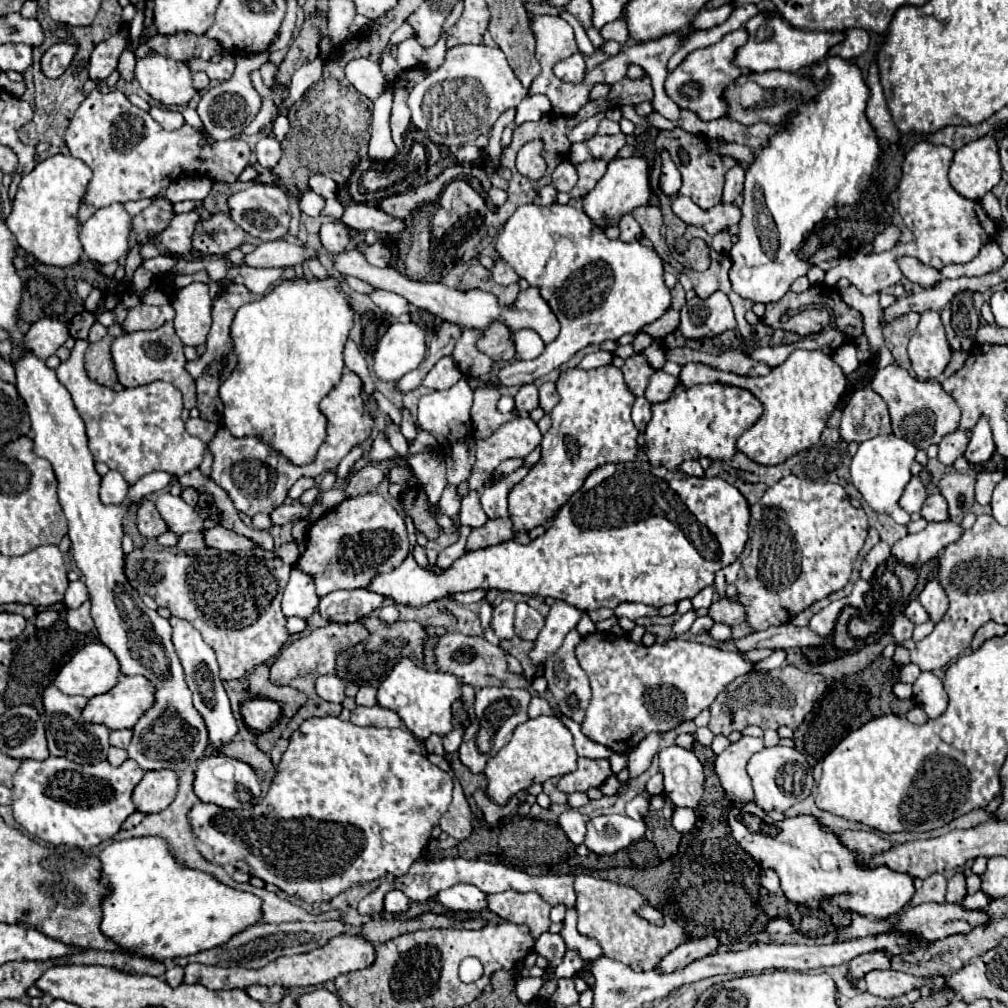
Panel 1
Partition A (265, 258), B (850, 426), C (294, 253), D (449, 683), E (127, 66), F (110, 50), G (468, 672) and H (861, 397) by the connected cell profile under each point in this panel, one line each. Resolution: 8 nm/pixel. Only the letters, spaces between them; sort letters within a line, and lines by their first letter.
A C
B H
D
E
F
G

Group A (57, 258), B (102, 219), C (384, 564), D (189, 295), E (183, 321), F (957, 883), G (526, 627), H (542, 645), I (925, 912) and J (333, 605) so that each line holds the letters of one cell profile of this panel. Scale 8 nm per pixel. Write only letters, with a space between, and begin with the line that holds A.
A
B
C
D E
F
G
H
I
J

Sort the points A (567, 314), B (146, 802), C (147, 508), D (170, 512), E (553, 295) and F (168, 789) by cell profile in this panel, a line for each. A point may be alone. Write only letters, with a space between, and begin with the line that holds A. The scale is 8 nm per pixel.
A E
B F
C
D

